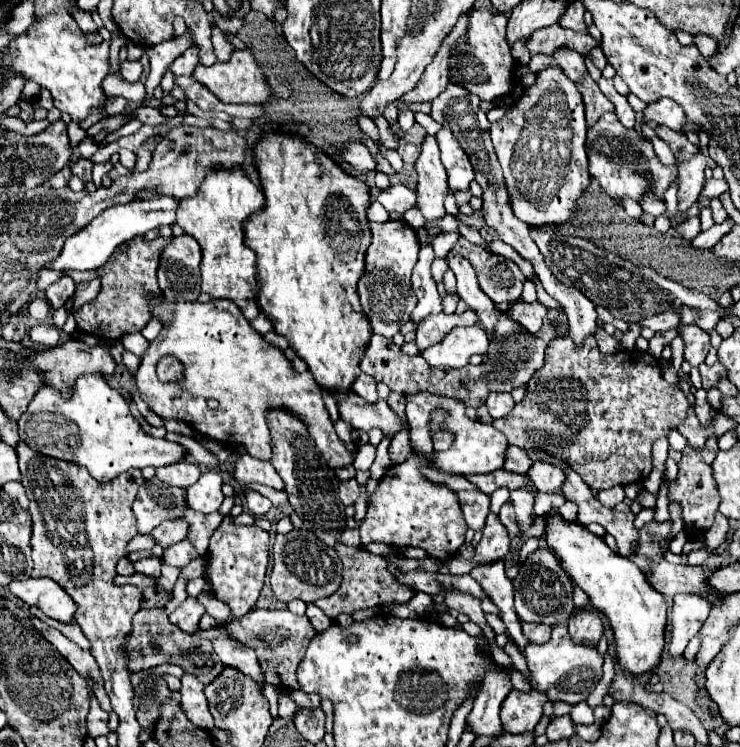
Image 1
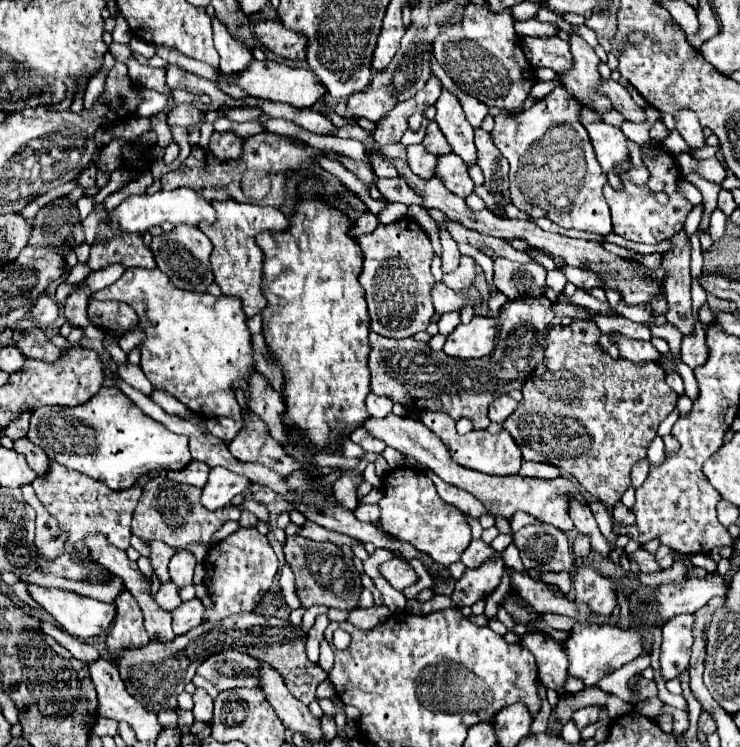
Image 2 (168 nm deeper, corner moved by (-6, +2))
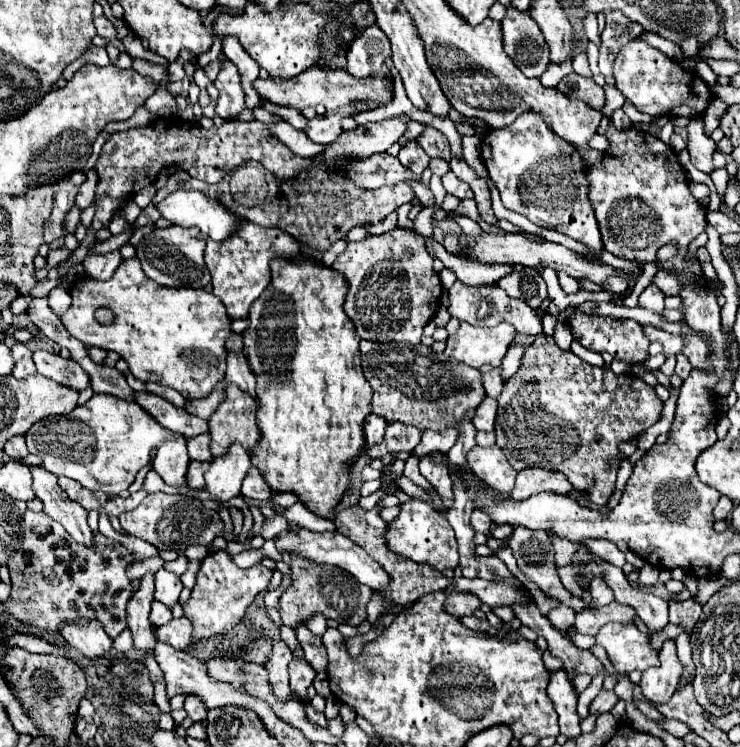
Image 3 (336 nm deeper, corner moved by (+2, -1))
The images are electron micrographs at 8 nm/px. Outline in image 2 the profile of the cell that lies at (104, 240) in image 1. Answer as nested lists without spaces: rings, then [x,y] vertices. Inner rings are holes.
[[[177,188],[171,192],[159,190],[155,194],[143,194],[143,196],[129,196],[127,200],[123,200],[113,212],[113,230],[123,228],[127,232],[135,232],[135,234],[143,234],[147,228],[151,226],[161,226],[163,222],[171,222],[171,224],[199,224],[201,220],[205,222],[215,222],[215,210],[213,204],[209,200],[205,200],[203,196],[199,196],[195,190],[189,188]]]

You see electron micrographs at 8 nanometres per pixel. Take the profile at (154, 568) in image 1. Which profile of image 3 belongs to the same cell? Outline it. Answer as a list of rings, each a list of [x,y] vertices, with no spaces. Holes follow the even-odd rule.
[[[153,601],[149,621],[151,621],[153,625],[161,627],[161,625],[165,625],[169,619],[171,619],[171,609],[167,609],[167,605],[163,605],[161,601]]]

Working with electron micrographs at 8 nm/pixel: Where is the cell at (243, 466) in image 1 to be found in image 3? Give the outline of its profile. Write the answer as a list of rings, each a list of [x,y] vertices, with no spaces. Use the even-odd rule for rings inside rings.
[[[229,385],[225,401],[217,407],[217,411],[209,419],[213,457],[221,457],[235,443],[243,445],[247,453],[253,453],[261,437],[255,413],[257,401],[239,387]]]

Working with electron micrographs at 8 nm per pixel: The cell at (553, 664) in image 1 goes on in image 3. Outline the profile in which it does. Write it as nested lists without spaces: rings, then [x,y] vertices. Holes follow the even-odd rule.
[[[607,623],[599,629],[595,645],[607,651],[607,657],[617,673],[631,673],[633,669],[645,671],[659,665],[657,651],[649,647],[649,635],[641,633],[635,625]]]

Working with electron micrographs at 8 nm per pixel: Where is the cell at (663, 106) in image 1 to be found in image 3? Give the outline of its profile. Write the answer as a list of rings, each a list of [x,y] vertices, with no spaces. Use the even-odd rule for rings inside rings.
[[[695,119],[687,125],[689,131],[689,139],[687,139],[687,151],[691,155],[691,163],[703,171],[703,173],[711,173],[713,171],[713,163],[711,163],[711,155],[717,149],[715,141],[711,137],[707,137],[703,133],[703,121]]]

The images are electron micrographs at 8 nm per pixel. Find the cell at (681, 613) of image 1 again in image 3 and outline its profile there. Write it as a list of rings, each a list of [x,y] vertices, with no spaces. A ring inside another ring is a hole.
[[[667,639],[659,651],[659,667],[651,667],[643,671],[639,681],[643,695],[653,703],[665,703],[677,689],[677,681],[681,679],[681,661],[677,657],[675,641]]]

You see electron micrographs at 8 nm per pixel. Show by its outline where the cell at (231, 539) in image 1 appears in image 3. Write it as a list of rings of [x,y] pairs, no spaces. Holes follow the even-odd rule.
[[[227,549],[209,553],[197,571],[197,583],[191,591],[191,599],[183,605],[185,617],[193,623],[193,641],[201,637],[211,637],[217,633],[227,633],[243,617],[247,607],[253,603],[259,591],[263,591],[271,581],[271,569],[255,565],[249,569],[239,569]]]

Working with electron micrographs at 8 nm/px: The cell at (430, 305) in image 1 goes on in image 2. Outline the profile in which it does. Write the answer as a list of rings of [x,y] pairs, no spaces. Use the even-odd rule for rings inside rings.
[[[441,282],[433,288],[431,296],[433,296],[435,310],[437,310],[439,314],[447,314],[447,312],[453,312],[453,310],[459,312],[459,310],[465,308],[465,306],[477,306],[477,304],[483,302],[483,296],[481,296],[481,292],[479,292],[475,286],[471,286],[471,288],[467,288],[467,290],[455,292],[455,290],[447,288],[447,286],[441,284]]]

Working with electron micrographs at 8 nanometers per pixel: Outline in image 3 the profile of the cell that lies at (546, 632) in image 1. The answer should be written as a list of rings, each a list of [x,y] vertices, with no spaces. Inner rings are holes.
[[[559,605],[559,607],[551,609],[549,615],[547,615],[547,619],[551,621],[551,625],[553,625],[555,629],[563,631],[563,633],[567,633],[569,627],[573,625],[573,617],[575,617],[573,609],[571,609],[571,607],[565,607],[565,605]]]

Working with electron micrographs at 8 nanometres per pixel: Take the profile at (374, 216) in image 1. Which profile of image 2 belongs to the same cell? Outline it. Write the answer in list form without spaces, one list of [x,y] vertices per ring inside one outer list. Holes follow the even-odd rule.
[[[367,212],[367,214],[361,214],[361,216],[351,224],[349,236],[351,236],[353,240],[357,240],[357,238],[363,236],[363,234],[371,234],[375,228],[377,228],[377,216],[371,214],[371,212]]]

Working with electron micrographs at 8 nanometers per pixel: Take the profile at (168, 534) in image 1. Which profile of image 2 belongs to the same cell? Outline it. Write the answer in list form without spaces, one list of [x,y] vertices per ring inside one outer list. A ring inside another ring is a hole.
[[[153,540],[151,542],[151,566],[153,566],[153,572],[159,580],[159,584],[165,584],[169,580],[169,574],[167,574],[167,564],[169,564],[169,558],[175,554],[175,550],[171,546],[167,546],[165,542],[159,542],[159,540]]]

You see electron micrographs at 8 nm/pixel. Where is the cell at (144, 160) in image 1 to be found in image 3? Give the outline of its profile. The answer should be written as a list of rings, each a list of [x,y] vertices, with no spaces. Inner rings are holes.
[[[74,205],[71,211],[65,217],[64,224],[69,233],[75,232],[76,226],[80,222],[81,212],[82,211],[76,205]]]

